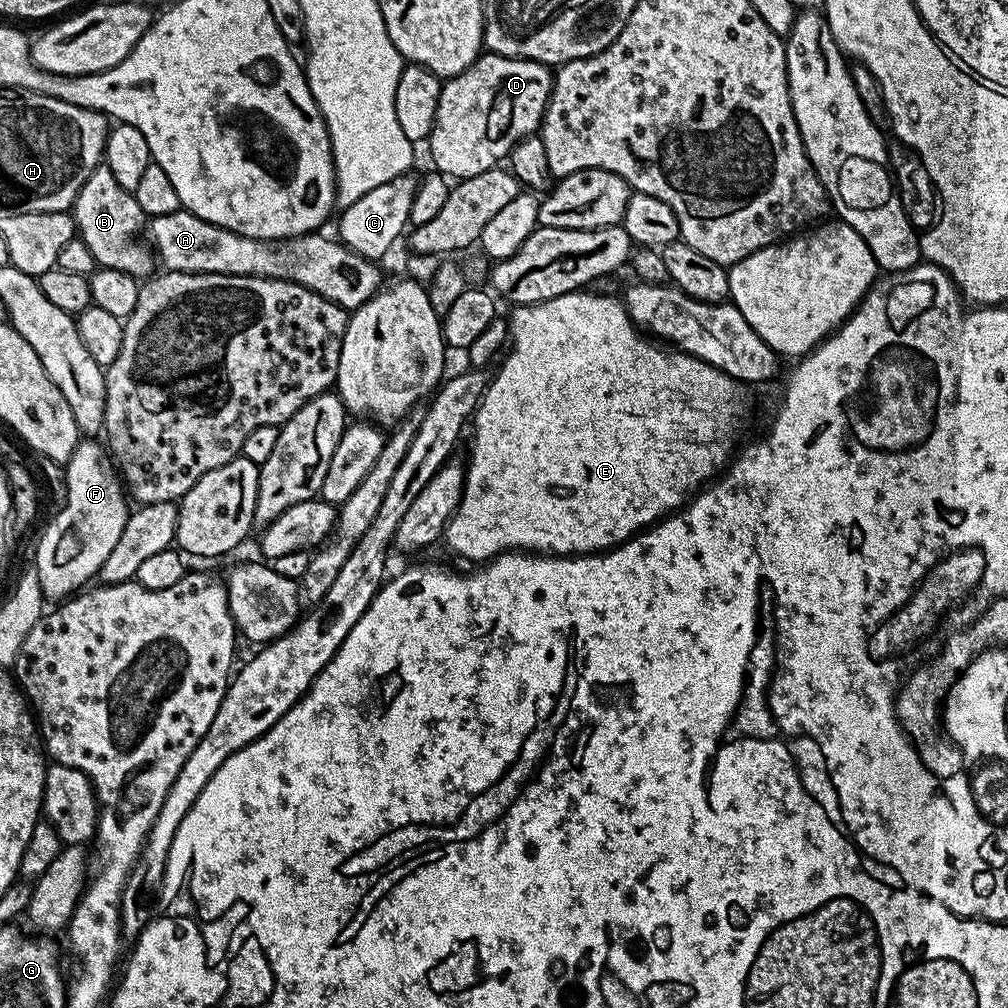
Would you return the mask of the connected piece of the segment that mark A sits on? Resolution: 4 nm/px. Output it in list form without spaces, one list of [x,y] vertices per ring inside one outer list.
[[[183,210],[174,214],[155,216],[151,219],[148,232],[152,234],[153,247],[161,265],[167,271],[194,273],[230,273],[233,276],[265,276],[268,279],[292,280],[295,284],[306,286],[314,293],[332,301],[337,307],[353,312],[365,302],[370,301],[381,291],[382,272],[380,266],[357,252],[350,251],[333,237],[326,238],[323,233],[308,233],[290,240],[256,240],[228,231],[217,224],[206,222],[192,212]]]

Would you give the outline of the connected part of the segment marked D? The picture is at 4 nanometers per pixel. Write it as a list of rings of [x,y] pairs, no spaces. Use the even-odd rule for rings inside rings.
[[[485,51],[462,74],[447,77],[440,85],[438,110],[434,114],[434,126],[429,134],[426,147],[432,155],[435,171],[459,182],[474,178],[486,170],[497,167],[512,155],[512,147],[527,136],[539,133],[544,123],[544,111],[552,93],[553,69],[537,60],[518,60],[514,56],[499,56]]]

